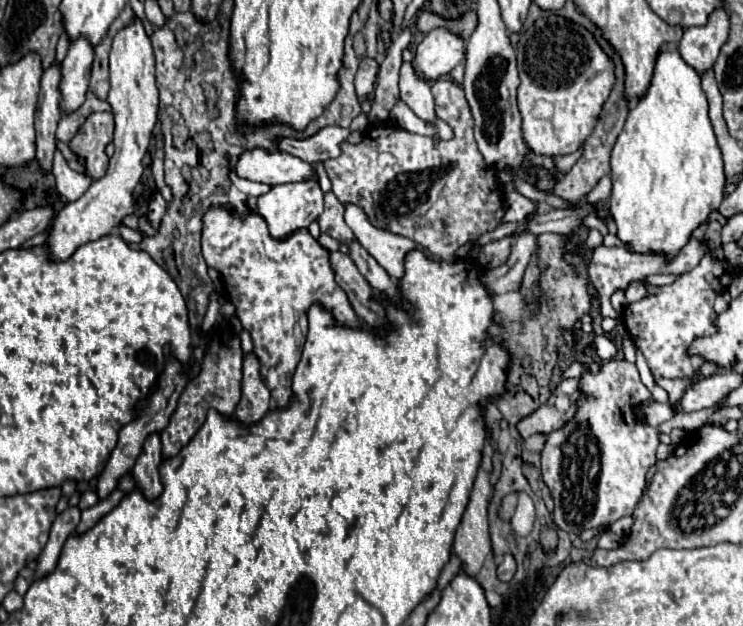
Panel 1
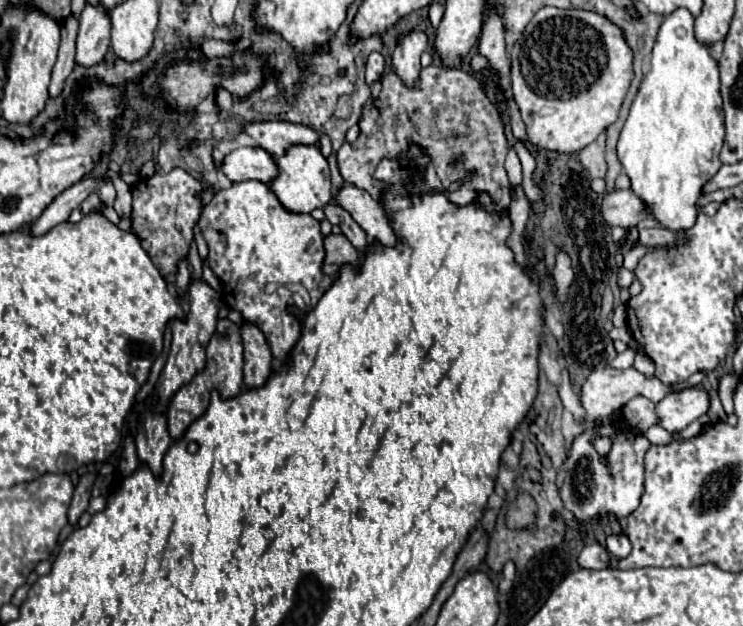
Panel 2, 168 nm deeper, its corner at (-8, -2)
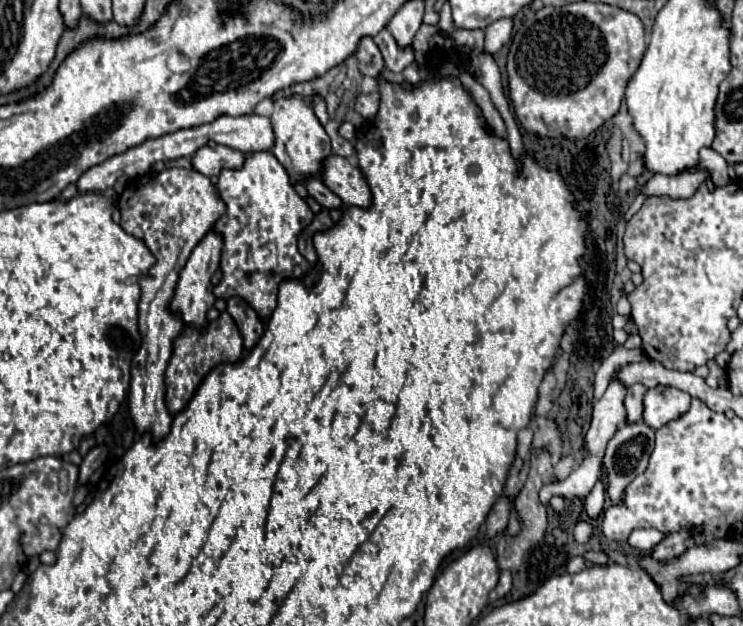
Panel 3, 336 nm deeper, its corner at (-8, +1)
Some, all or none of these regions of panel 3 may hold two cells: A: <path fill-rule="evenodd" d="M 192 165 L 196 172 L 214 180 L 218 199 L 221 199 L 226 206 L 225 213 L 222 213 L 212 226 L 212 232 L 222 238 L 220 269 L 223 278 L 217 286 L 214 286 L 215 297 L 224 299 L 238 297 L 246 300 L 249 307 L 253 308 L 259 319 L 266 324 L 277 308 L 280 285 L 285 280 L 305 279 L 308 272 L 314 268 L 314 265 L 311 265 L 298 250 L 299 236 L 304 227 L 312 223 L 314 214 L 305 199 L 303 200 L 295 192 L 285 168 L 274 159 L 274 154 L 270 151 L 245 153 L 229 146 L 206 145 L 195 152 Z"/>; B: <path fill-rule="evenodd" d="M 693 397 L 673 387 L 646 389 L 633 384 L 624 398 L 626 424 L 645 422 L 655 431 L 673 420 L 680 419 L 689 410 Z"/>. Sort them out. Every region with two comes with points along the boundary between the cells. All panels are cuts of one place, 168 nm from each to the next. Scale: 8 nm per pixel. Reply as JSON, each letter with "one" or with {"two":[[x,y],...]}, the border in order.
{"A":{"two":[[246,153],[244,162],[238,169],[225,168],[214,180]]},"B":{"two":[[646,389],[642,399],[642,419],[644,421]]}}

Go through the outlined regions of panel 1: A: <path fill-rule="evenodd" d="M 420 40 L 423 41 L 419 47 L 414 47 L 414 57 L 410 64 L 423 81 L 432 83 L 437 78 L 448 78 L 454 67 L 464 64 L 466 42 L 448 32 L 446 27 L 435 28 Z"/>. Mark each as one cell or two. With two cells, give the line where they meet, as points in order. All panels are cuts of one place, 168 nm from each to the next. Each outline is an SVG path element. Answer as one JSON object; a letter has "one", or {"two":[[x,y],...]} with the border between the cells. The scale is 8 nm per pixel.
{"A":"one"}

